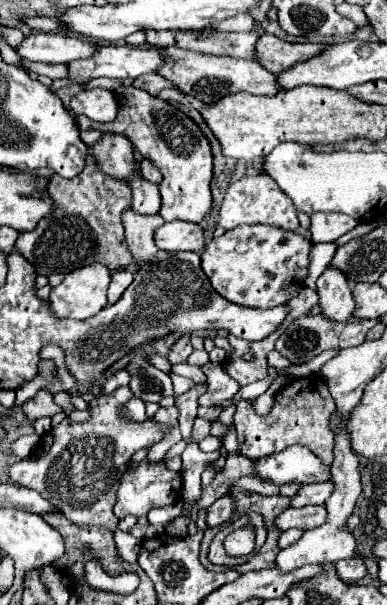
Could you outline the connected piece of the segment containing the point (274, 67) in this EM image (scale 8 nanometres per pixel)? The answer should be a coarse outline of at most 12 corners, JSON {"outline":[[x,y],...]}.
{"outline":[[272,34],[256,42],[256,60],[276,74],[320,54],[322,44],[290,44]]}

